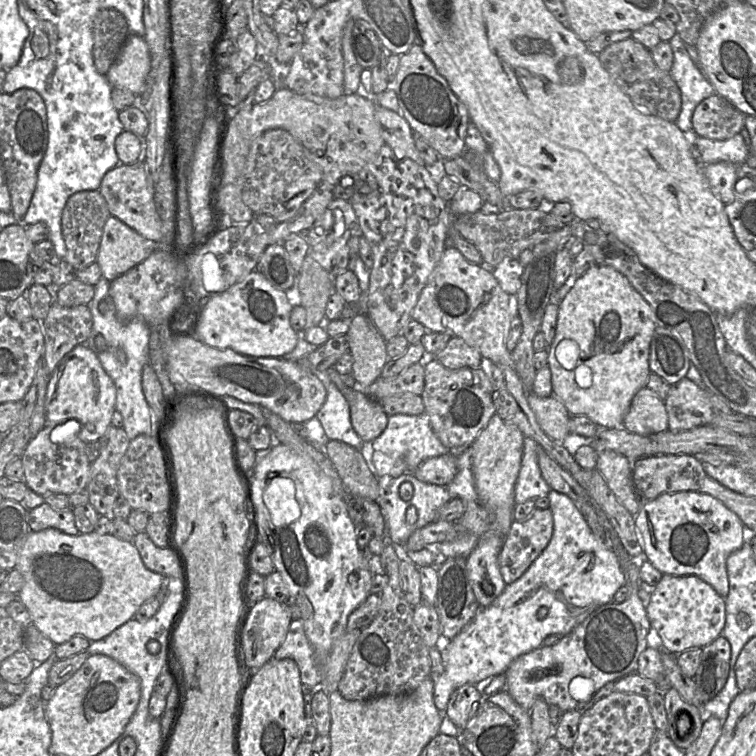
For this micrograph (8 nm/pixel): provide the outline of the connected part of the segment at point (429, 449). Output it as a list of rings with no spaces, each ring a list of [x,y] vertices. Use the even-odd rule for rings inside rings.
[[[426,412],[419,415],[395,414],[388,416],[385,430],[372,442],[371,471],[378,477],[397,478],[403,474],[414,474],[418,466],[427,459],[453,454],[458,456],[468,447],[448,448],[435,435]]]

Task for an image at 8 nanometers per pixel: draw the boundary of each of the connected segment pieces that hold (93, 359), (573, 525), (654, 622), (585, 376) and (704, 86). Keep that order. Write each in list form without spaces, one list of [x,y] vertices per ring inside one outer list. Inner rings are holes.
[[[80,344],[62,358],[51,374],[44,403],[46,425],[77,420],[80,424],[78,438],[85,443],[95,442],[111,425],[115,404],[116,387],[112,378],[103,369],[96,354]]]
[[[525,437],[521,467],[515,483],[515,504],[547,495],[554,518],[552,538],[519,579],[506,585],[504,591],[489,606],[480,606],[474,618],[453,639],[445,642],[442,650],[444,671],[442,674],[430,675],[434,681],[435,705],[445,714],[449,699],[457,688],[464,684],[476,685],[489,676],[505,673],[517,657],[542,646],[543,640],[551,634],[567,635],[594,610],[612,602],[616,591],[626,584],[626,576],[617,554],[604,539],[592,532],[575,502],[569,496],[552,490],[543,478],[538,463],[537,447],[538,443],[535,440]],[[542,607],[547,609],[547,615],[539,618],[538,611]]]
[[[663,574],[659,583],[652,589],[646,612],[655,633],[653,641],[658,641],[658,646],[664,651],[681,654],[689,649],[703,648],[722,635],[726,621],[726,600],[709,583],[697,576]]]
[[[593,265],[577,278],[559,305],[556,333],[548,356],[553,392],[571,416],[585,415],[606,428],[615,428],[623,422],[634,395],[645,387],[651,373],[648,359],[655,328],[648,303],[614,268]]]
[[[676,33],[668,42],[673,52],[670,74],[681,92],[681,112],[675,124],[682,132],[692,130],[692,116],[697,105],[714,95],[715,89],[706,75],[691,59],[687,47]]]

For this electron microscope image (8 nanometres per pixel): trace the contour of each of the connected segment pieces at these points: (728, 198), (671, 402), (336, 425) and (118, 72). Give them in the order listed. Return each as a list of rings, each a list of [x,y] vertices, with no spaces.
[[[722,161],[700,166],[712,192],[725,205],[732,203],[735,200],[734,186],[739,165]]]
[[[686,377],[669,387],[664,406],[671,432],[712,424],[714,413],[707,390],[699,389]]]
[[[334,383],[326,388],[326,398],[316,414],[329,440],[342,441],[359,451],[364,441],[355,432],[351,424],[350,407]]]
[[[129,34],[106,77],[113,88],[128,90],[138,97],[146,91],[151,57],[144,37]]]

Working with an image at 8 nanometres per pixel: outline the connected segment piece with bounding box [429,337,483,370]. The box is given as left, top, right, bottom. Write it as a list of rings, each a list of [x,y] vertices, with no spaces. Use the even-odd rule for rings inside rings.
[[[451,337],[443,350],[435,356],[429,357],[435,357],[443,366],[450,370],[464,367],[480,368],[483,362],[480,352],[460,337]]]

